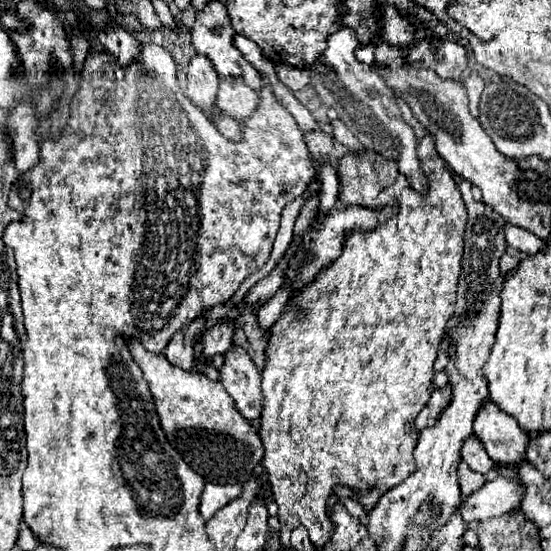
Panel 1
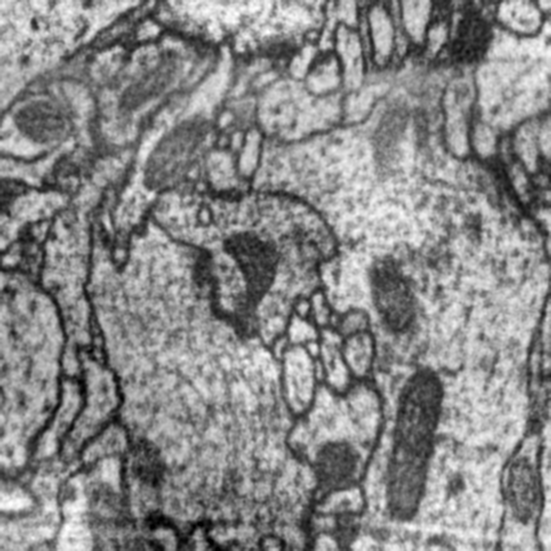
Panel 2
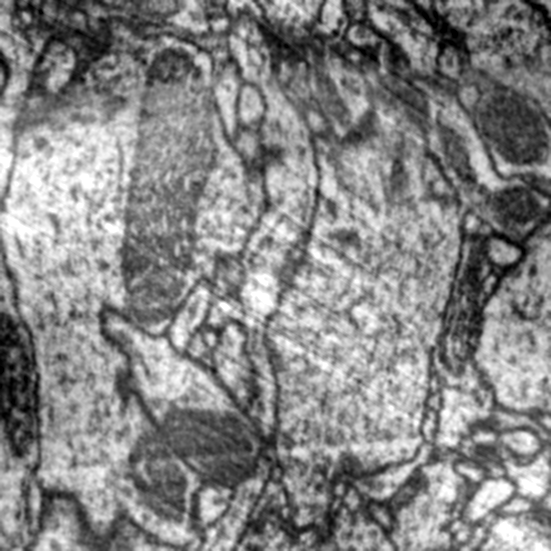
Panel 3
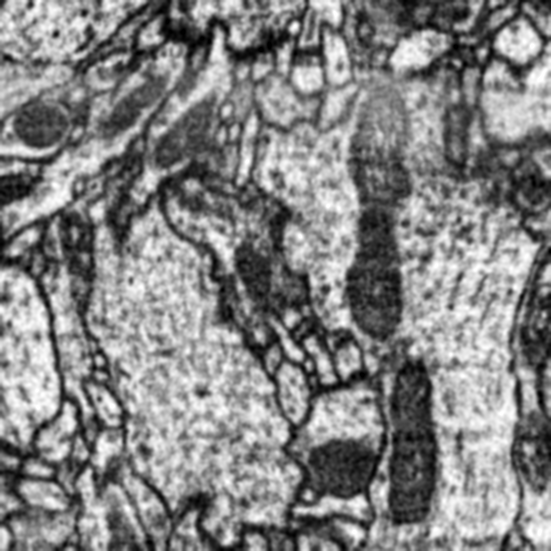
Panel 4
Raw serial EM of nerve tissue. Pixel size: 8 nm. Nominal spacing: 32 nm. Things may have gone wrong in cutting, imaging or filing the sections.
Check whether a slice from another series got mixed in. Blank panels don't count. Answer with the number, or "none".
none

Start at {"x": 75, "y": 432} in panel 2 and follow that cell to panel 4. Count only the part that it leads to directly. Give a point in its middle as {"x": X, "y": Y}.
{"x": 110, "y": 414}

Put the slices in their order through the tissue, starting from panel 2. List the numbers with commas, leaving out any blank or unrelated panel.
2, 4, 1, 3

